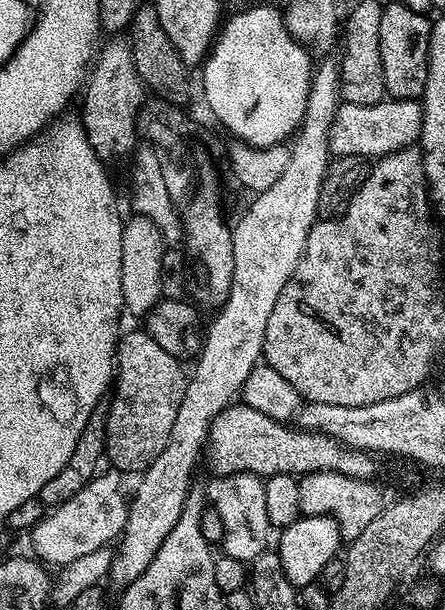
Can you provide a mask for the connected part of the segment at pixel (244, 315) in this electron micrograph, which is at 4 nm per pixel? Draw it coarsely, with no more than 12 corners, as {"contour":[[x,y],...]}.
{"contour":[[340,57],[315,65],[286,170],[231,229],[233,285],[162,454],[139,473],[110,580],[174,530],[216,415],[318,219]]}

